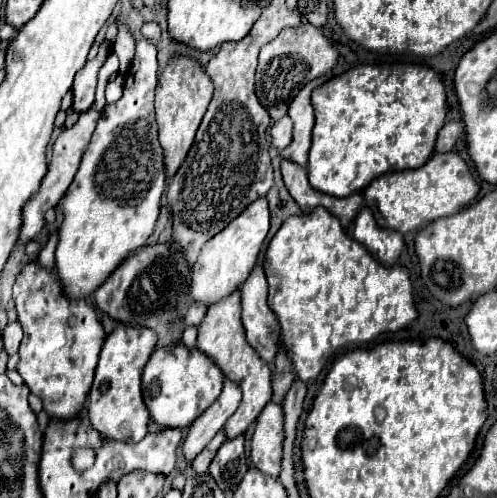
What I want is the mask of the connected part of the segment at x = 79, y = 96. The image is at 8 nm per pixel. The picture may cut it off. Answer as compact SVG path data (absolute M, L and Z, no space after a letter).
M102 43L98 49L98 55L94 59L90 59L74 77L74 85L72 85L72 93L74 93L74 101L72 101L72 111L76 113L84 113L92 107L94 103L94 87L96 87L96 75L98 69L102 67L104 59L110 53L110 45Z

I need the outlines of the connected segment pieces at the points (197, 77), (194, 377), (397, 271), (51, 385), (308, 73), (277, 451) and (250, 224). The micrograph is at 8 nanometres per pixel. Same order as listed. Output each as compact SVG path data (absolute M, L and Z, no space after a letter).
M182 55L170 57L164 71L158 75L156 101L154 101L156 121L158 121L158 139L160 139L160 145L164 147L168 177L176 173L188 149L192 147L194 135L208 109L210 99L212 99L212 79L204 71L204 67L190 57L182 57Z
M172 343L166 345L158 351L152 353L150 361L144 367L142 373L142 395L144 395L144 403L150 411L152 421L158 423L158 427L188 427L196 417L200 417L204 413L204 409L208 409L216 397L222 391L222 383L224 383L224 375L222 371L218 371L218 367L214 367L214 363L210 363L210 359L206 359L206 355L202 355L202 351L188 349L184 343Z
M324 207L306 215L294 215L282 223L266 249L264 275L270 287L268 305L280 323L280 343L288 349L296 375L302 381L314 379L336 349L370 341L384 331L398 331L418 317L408 269L398 263L394 267L382 267L382 263L378 263L362 243L352 239L342 229L340 221Z
M30 261L20 269L12 297L18 321L24 329L24 339L18 351L18 373L30 391L42 399L44 411L52 419L76 417L86 401L106 337L96 307L86 299L68 299L58 275L36 261Z
M310 23L296 29L282 29L274 41L262 47L256 69L256 97L262 107L270 113L272 121L286 115L288 105L298 95L298 91L312 79L326 75L336 65L338 53L332 43L322 35L322 31Z
M270 401L256 419L250 459L256 469L278 479L284 443L284 411L280 403Z
M256 199L242 215L238 215L224 231L214 235L200 251L198 261L192 267L192 297L194 301L204 301L208 305L220 301L222 297L230 295L238 285L246 281L252 267L256 265L258 253L262 249L262 243L266 239L270 225L270 211L266 199Z

